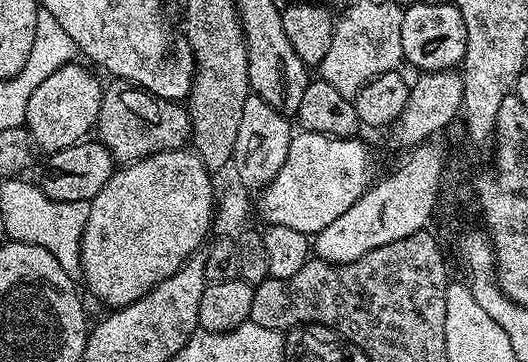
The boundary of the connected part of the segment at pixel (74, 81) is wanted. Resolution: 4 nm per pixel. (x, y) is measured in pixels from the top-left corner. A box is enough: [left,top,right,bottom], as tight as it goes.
[24,65,102,152]

